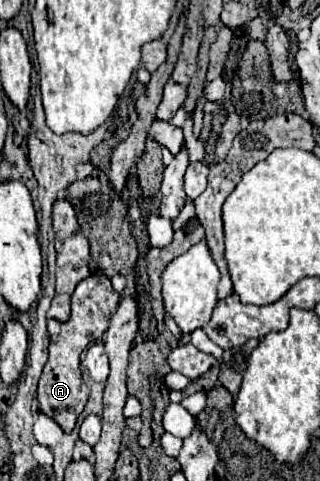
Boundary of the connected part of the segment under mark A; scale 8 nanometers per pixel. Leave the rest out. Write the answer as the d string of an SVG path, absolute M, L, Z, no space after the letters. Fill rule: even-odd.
M91 275L77 285L71 297L69 321L65 323L49 321L49 337L51 337L49 361L37 385L37 401L39 401L39 411L51 417L53 421L57 421L65 433L73 431L77 417L81 415L89 399L89 387L81 379L79 355L97 339L97 335L103 335L107 331L111 309L115 309L117 301L119 301L119 293L111 289L109 279L105 275Z

